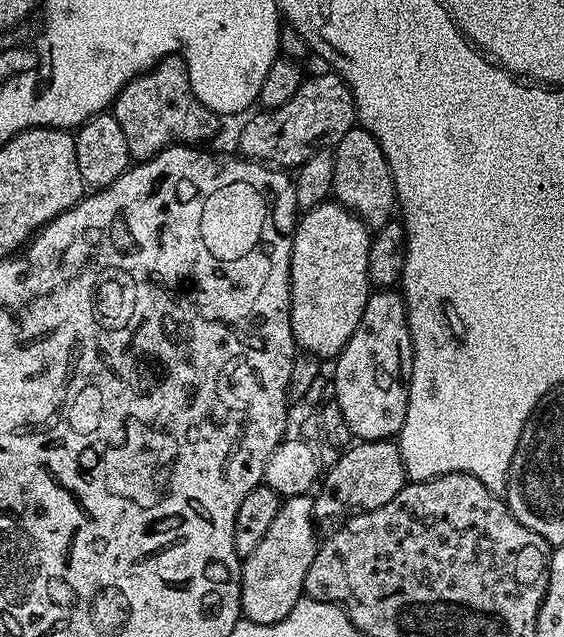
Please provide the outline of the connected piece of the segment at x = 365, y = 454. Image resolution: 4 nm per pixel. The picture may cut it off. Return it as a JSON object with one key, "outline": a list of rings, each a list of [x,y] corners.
{"outline":[[[369,440],[352,443],[340,455],[339,461],[326,469],[321,488],[323,484],[323,496],[331,500],[333,511],[358,514],[385,506],[385,502],[392,500],[402,490],[404,483],[405,473],[398,443],[391,440]]]}

